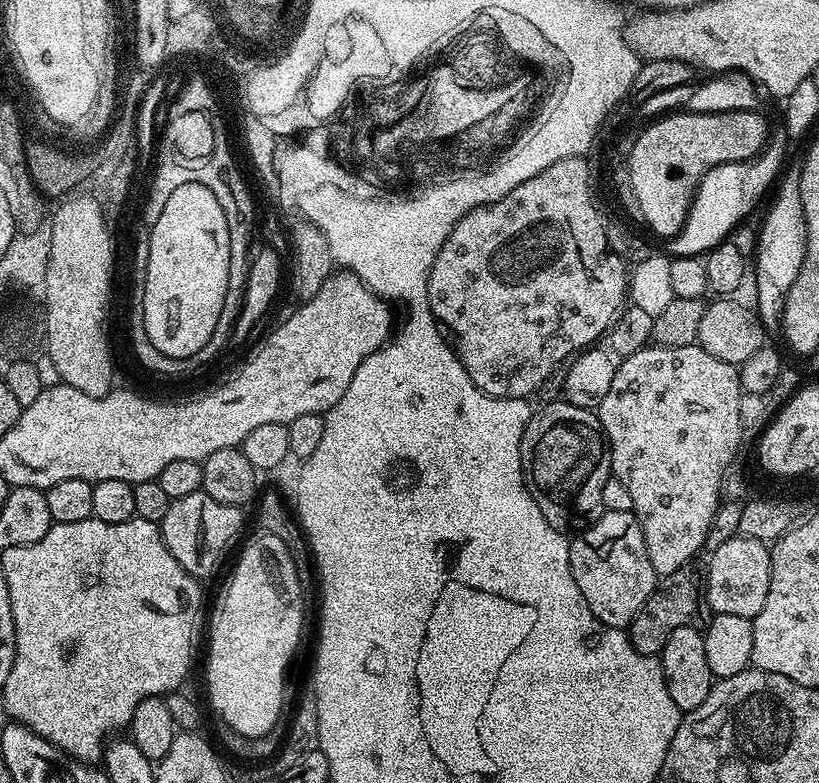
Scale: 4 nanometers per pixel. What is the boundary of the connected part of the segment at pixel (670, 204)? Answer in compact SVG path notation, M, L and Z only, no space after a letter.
M681 110L677 116L672 116L673 114L665 115L655 122L649 123L647 127L641 131L637 141L634 142L633 152L628 156L630 182L632 183L630 193L637 198L638 204L642 208L642 217L645 218L648 228L651 229L657 237L661 238L661 236L664 236L663 238L671 238L684 227L685 222L688 221L688 212L692 208L692 200L696 196L696 191L700 189L700 183L706 173L723 164L743 164L747 161L755 160L756 157L764 151L766 145L769 143L770 137L768 137L768 124L759 116L760 114L761 113L756 110L746 112L689 112L687 110Z

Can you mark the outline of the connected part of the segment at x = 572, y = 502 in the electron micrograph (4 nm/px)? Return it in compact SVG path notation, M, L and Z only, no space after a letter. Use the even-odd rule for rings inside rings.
M567 402L548 404L544 412L533 411L530 422L522 434L520 461L524 467L524 483L534 498L538 510L554 530L565 534L589 528L605 511L602 506L602 486L612 476L612 453L604 437L604 427L593 409L579 408Z

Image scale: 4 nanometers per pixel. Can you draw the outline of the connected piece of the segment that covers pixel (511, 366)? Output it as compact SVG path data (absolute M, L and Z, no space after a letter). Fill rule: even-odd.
M571 156L554 162L554 166L546 166L546 170L542 170L542 174L534 174L534 178L522 182L522 186L514 186L514 190L510 190L510 194L506 194L498 202L467 212L454 225L452 233L444 239L444 244L436 252L434 266L428 275L428 305L432 313L436 315L437 321L447 329L450 336L450 331L452 331L451 339L454 341L454 351L460 357L466 374L470 374L474 386L478 386L478 390L482 390L487 396L501 396L507 400L522 400L531 397L531 392L560 363L563 365L573 354L595 345L596 339L599 336L601 339L607 333L608 329L612 327L612 321L625 307L628 287L626 264L609 248L599 214L600 212L595 209L590 190L590 172L587 170L587 161L583 156Z

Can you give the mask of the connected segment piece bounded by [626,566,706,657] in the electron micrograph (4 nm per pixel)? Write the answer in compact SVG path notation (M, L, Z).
M685 566L674 570L674 574L663 577L642 606L642 610L628 625L626 629L628 640L634 646L634 650L638 650L638 654L659 657L660 651L666 646L666 638L670 638L674 630L697 623L700 604L702 608L702 597L706 592L706 580L694 569L695 567Z

